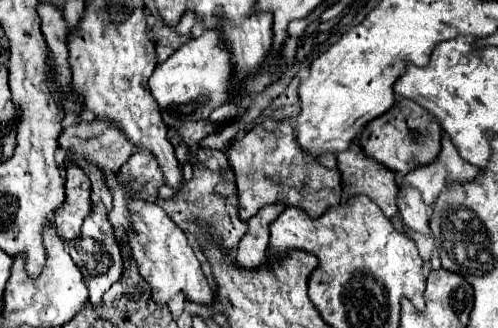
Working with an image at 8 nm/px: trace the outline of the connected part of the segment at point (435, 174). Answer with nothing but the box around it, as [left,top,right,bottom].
[404,135,480,205]

